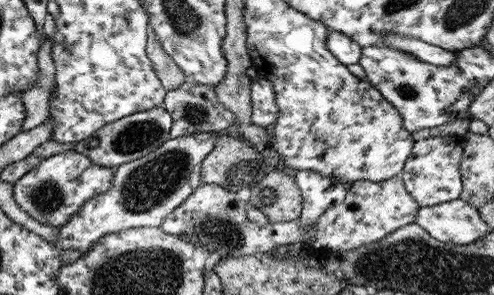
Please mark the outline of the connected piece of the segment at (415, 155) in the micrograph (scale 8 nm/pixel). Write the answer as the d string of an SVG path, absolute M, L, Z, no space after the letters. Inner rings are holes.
M456 134L429 137L414 141L413 151L400 177L407 192L421 207L428 207L460 198L462 180L460 177L460 161L464 152L463 139Z

